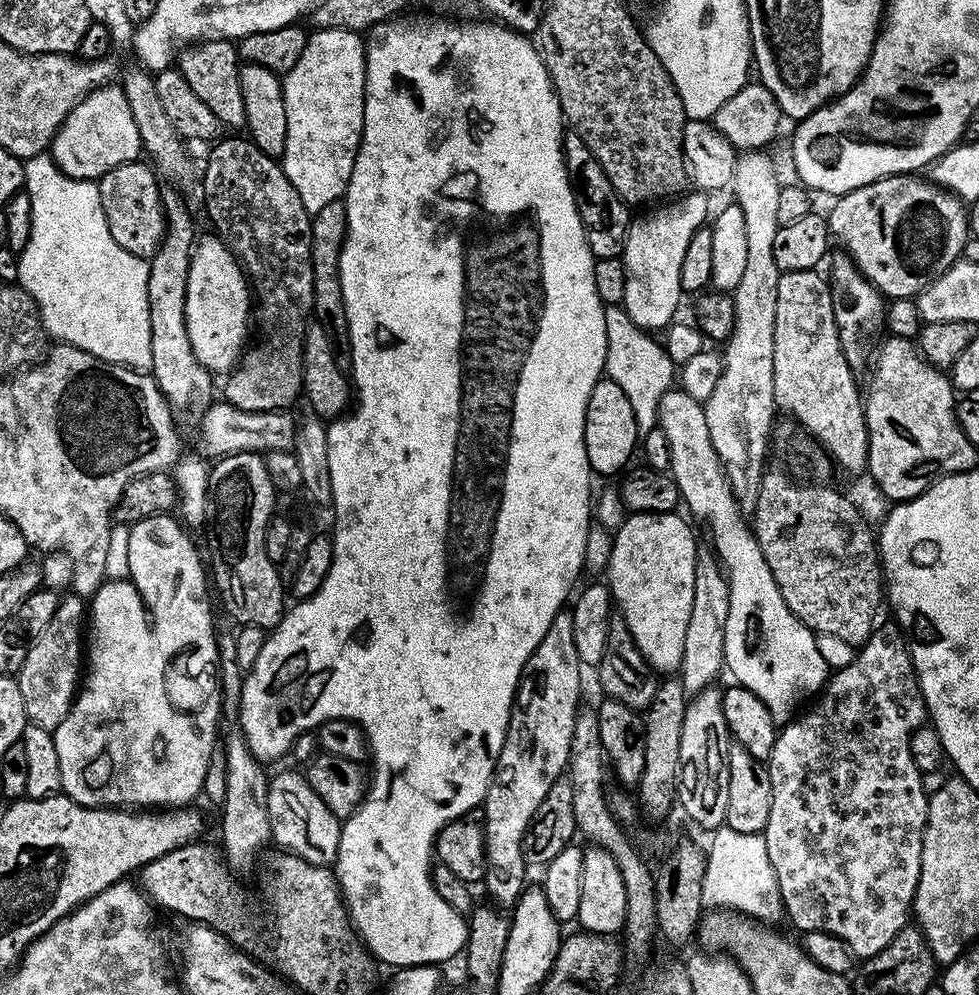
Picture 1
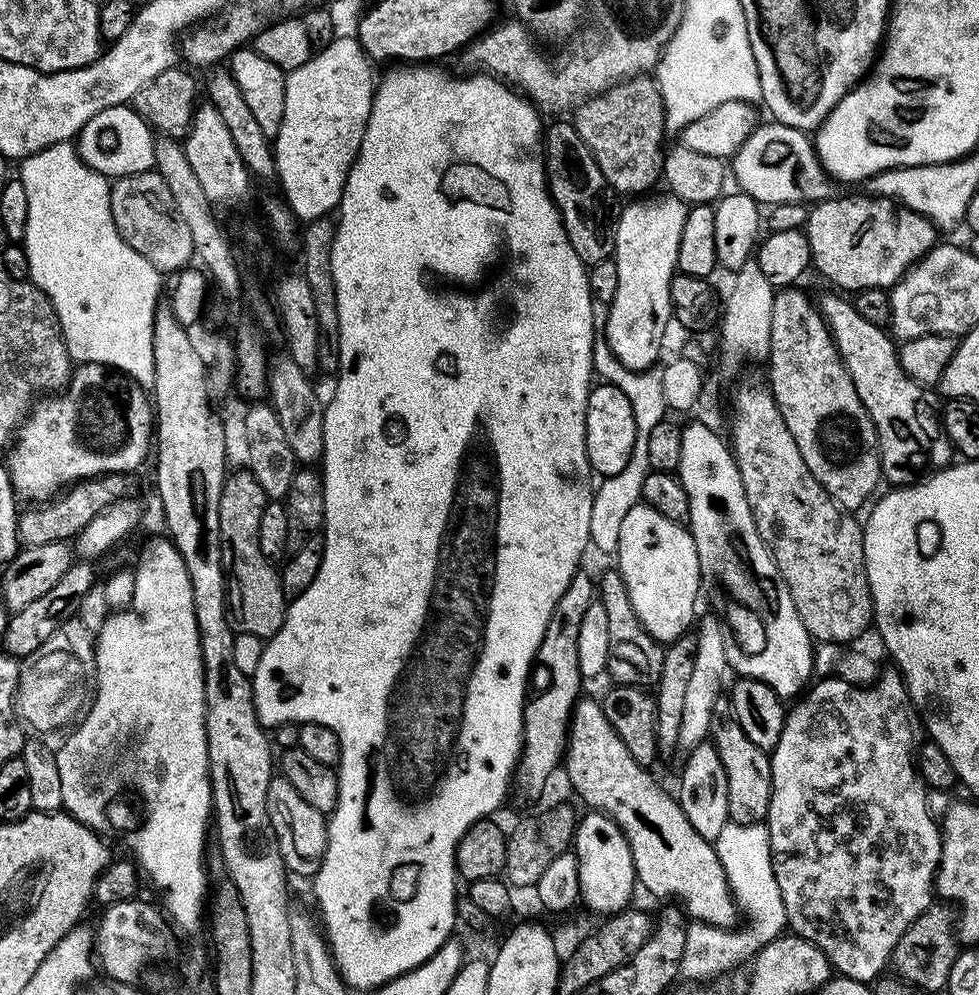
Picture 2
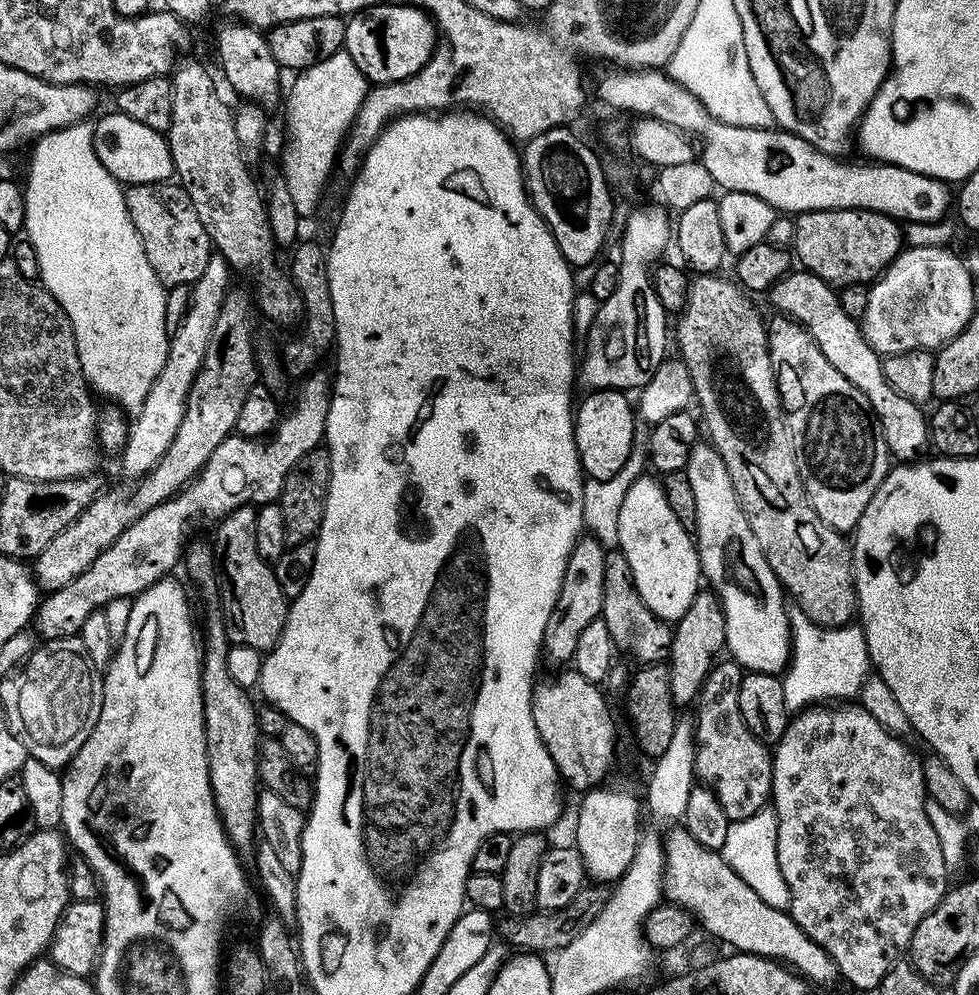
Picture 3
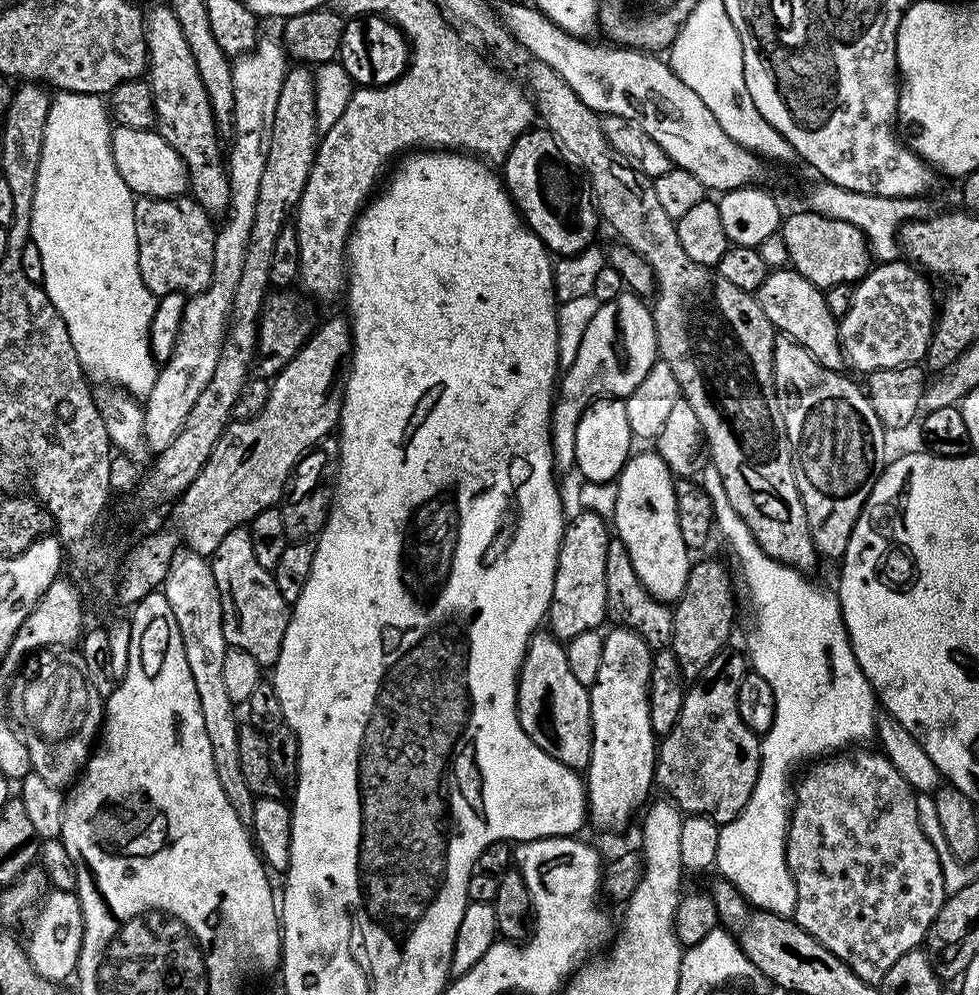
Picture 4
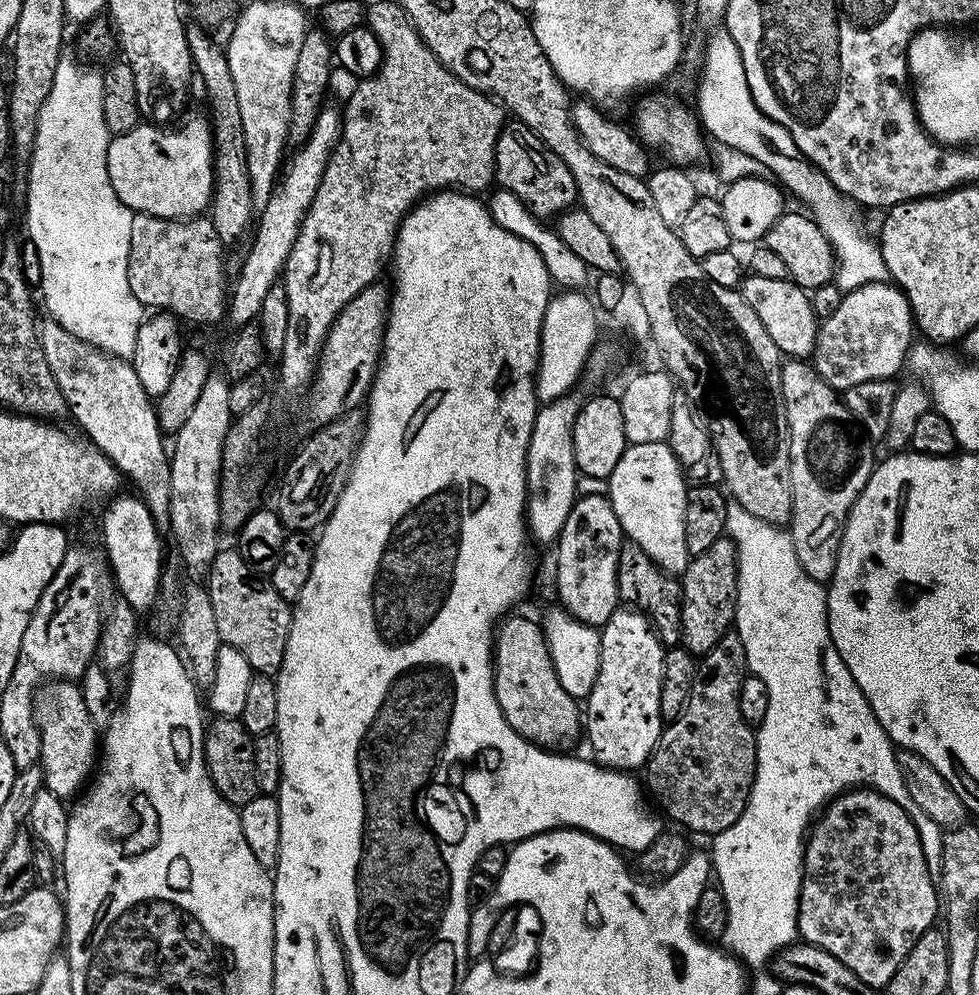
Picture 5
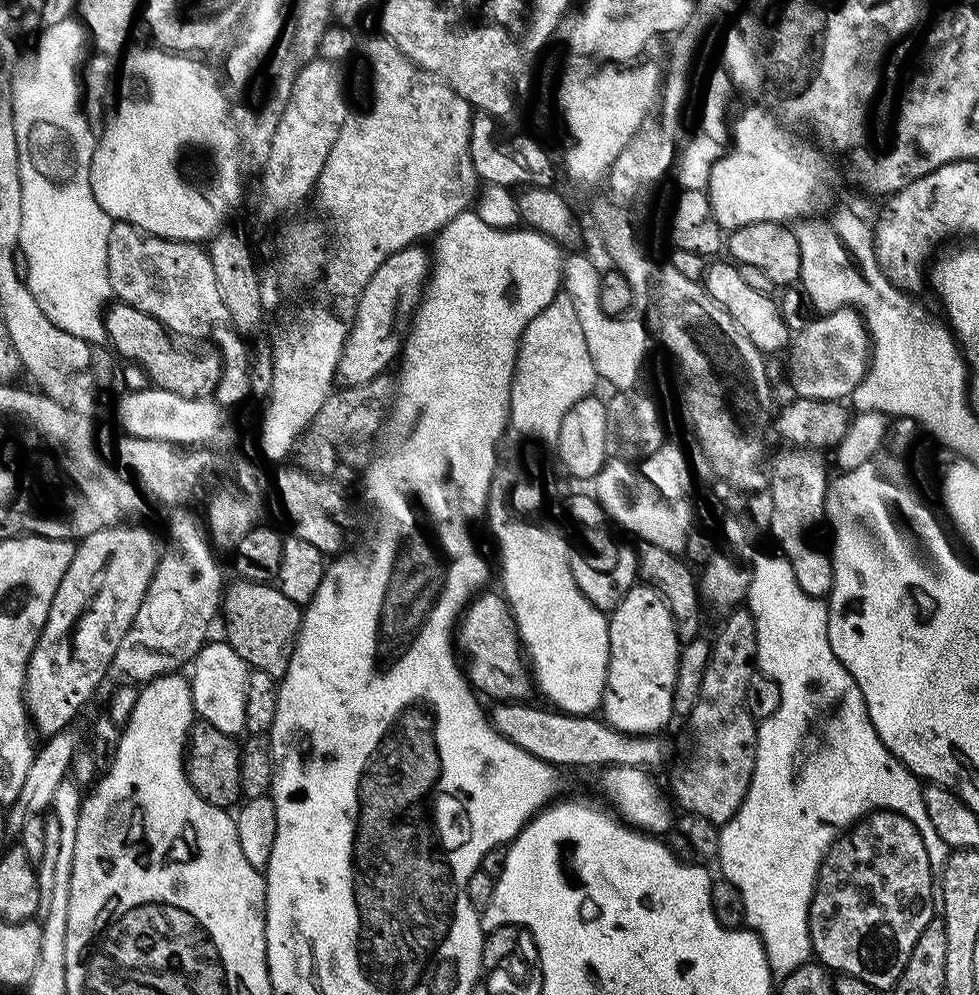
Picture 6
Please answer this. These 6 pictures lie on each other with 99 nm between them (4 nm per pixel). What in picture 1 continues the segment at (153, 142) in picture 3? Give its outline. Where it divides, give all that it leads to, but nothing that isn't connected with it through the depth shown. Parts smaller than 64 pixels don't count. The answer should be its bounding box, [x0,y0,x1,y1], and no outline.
[50,87,141,181]

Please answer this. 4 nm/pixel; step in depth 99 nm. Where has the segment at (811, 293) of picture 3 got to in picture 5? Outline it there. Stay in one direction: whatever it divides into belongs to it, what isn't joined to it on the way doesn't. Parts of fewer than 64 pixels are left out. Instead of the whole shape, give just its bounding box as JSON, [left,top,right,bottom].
[742,274,818,358]

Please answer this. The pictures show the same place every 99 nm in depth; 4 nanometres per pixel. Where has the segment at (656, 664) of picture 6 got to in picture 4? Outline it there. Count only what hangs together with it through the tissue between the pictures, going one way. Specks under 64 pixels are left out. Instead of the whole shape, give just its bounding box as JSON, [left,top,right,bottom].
[586,626,658,832]

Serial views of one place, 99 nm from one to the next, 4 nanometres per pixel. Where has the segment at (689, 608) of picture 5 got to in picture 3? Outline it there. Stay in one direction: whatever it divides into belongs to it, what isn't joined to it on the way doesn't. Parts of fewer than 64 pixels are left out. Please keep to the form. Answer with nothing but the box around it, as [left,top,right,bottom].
[666,590,726,706]

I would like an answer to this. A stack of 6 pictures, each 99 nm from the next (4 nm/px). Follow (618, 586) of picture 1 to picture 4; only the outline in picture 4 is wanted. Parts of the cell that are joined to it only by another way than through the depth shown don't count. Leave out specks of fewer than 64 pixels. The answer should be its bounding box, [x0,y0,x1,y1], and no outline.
[611,451,694,602]

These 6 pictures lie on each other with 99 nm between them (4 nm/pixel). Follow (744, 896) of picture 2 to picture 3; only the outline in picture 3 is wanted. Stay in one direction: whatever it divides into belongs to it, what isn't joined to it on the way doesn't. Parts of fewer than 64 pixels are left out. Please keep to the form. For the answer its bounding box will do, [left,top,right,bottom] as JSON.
[722,806,788,909]

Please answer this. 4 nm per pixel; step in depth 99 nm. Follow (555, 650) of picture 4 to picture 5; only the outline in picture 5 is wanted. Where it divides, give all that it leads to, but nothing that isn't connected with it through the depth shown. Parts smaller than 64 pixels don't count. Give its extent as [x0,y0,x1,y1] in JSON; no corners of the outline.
[492,615,582,750]

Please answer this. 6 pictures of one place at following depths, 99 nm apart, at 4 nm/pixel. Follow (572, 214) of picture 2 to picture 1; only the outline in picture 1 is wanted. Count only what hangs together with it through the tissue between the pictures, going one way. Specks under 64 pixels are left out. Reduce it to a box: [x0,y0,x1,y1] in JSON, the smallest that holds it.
[564,131,629,260]

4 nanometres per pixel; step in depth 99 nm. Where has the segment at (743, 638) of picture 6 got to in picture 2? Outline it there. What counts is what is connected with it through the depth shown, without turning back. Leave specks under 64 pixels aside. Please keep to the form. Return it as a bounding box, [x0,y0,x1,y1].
[714,718,772,824]

